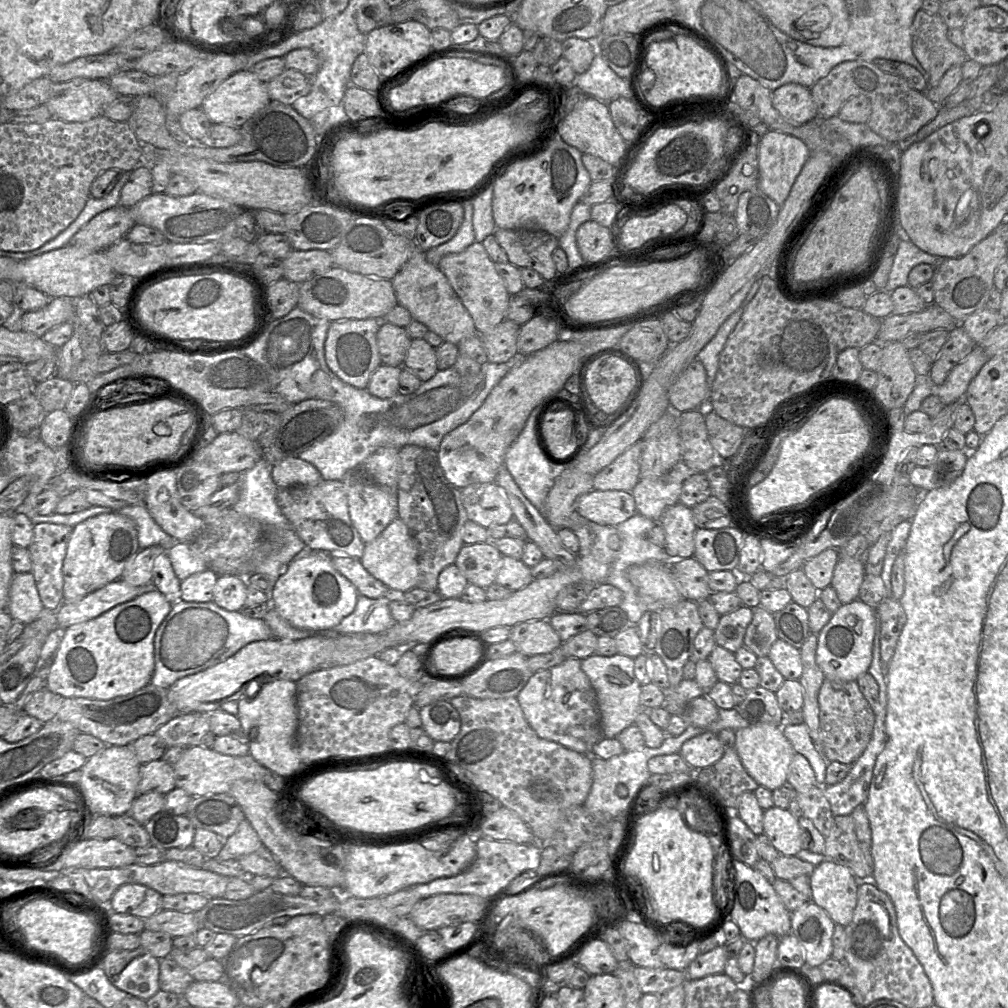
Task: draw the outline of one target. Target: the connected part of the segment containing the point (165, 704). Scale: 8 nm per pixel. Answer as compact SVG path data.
M147 684L124 696L109 700L64 698L54 720L71 723L78 731L102 740L106 745L128 746L141 736L154 734L163 724L182 713L167 697L168 689Z

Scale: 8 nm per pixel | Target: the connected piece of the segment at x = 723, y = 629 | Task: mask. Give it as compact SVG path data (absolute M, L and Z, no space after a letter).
M746 606L721 615L714 630L716 645L735 653L743 646L743 637L752 617L753 609Z

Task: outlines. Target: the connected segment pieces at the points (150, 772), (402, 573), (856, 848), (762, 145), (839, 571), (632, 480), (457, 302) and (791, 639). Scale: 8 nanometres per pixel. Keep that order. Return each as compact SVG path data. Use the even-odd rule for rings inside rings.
M164 759L140 764L140 780L137 795L147 792L167 794L176 787L173 765Z
M399 518L393 520L372 542L365 544L360 562L375 579L381 581L394 594L403 594L416 588L418 578L418 547L406 525Z
M851 815L834 817L831 831L825 838L824 857L848 867L858 880L871 878Z
M769 129L759 141L758 188L781 206L788 197L796 178L810 154L809 148L802 140L789 134Z
M839 558L830 586L835 589L842 604L848 604L859 599L859 590L864 576L864 560Z
M642 439L594 476L593 490L632 492L640 480Z
M414 240L414 250L401 270L391 280L398 304L406 308L413 320L424 324L444 342L457 345L462 339L476 335L472 317L438 266L426 259Z
M790 602L782 610L773 613L773 618L778 639L800 649L810 635L807 608Z

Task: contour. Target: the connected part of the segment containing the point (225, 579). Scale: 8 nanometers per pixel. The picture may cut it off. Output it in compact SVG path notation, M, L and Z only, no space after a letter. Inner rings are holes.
M221 575L213 587L212 601L227 611L240 611L246 597L246 577Z

